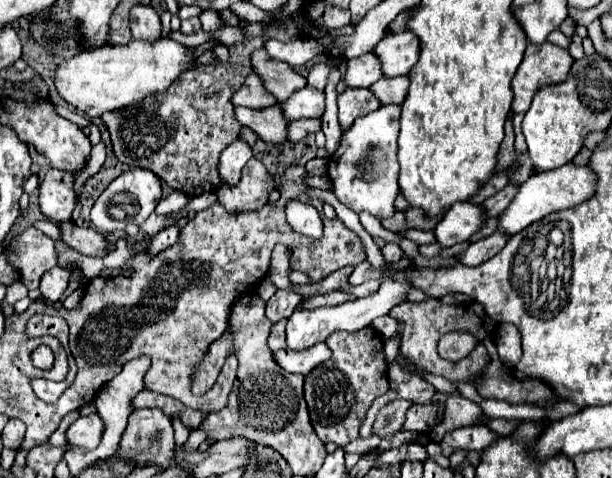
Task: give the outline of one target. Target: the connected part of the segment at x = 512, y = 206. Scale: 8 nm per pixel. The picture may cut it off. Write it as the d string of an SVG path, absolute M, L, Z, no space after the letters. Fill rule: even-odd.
M564 164L562 168L548 170L548 172L538 172L530 176L524 184L520 184L516 196L508 204L508 208L502 212L500 222L498 222L498 232L504 236L514 236L526 226L530 226L536 220L542 220L544 216L572 208L574 204L580 204L582 200L588 200L594 194L594 174L590 172L588 166L574 166L574 164Z

